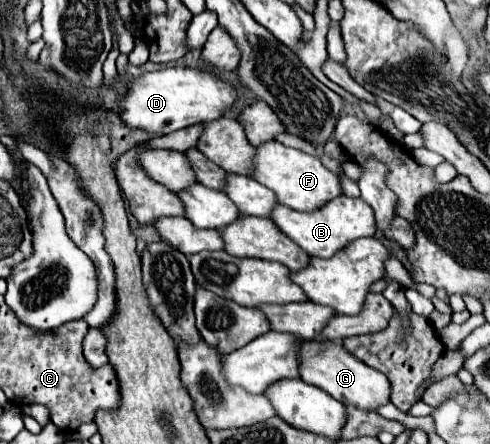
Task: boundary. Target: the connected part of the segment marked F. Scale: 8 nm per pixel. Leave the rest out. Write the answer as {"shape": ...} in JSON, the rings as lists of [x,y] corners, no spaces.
{"shape":[[[268,141],[266,145],[258,147],[254,179],[272,189],[282,205],[292,207],[296,211],[316,211],[328,201],[342,195],[340,177],[326,169],[318,157],[312,157],[300,149],[286,147],[278,141]]]}

